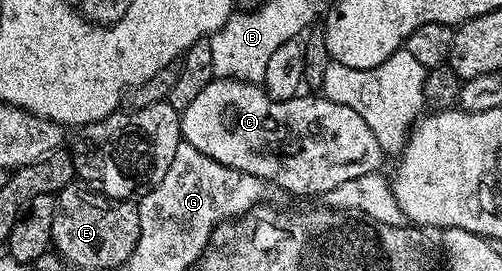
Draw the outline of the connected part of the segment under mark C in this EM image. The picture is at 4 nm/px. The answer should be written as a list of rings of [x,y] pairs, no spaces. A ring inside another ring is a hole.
[[[217,77],[186,109],[180,110],[181,136],[184,144],[203,151],[215,163],[223,163],[232,169],[255,175],[270,186],[278,185],[297,197],[313,197],[316,193],[327,195],[335,187],[347,183],[347,179],[359,179],[359,175],[376,173],[382,167],[386,150],[375,139],[371,127],[351,107],[329,101],[324,95],[298,95],[291,99],[271,99],[261,85],[249,81],[237,81],[234,77]]]

